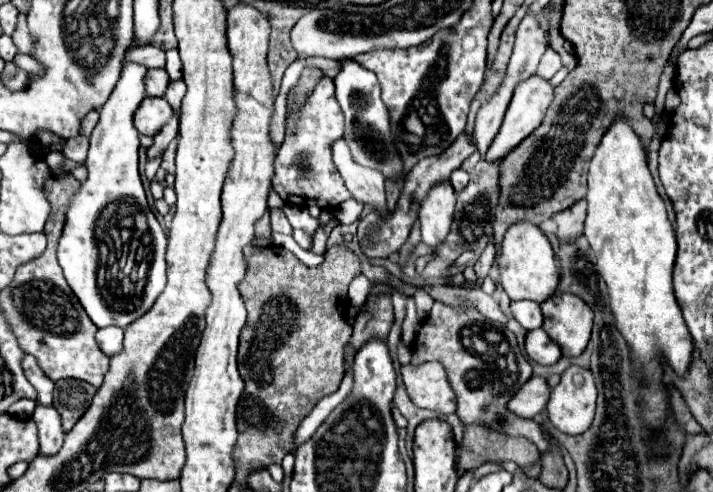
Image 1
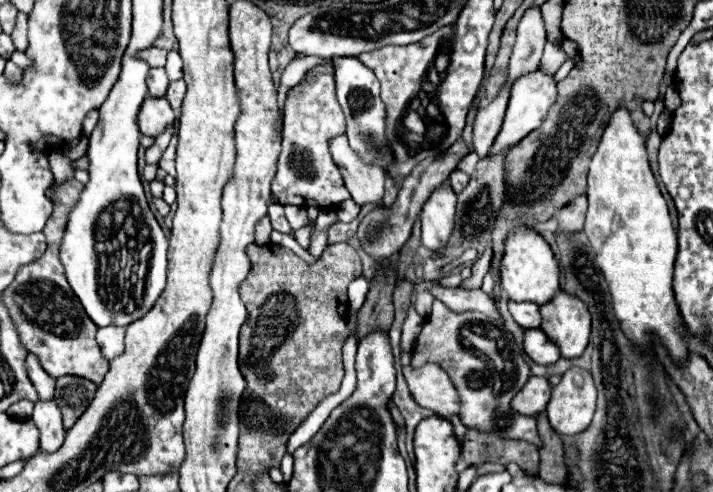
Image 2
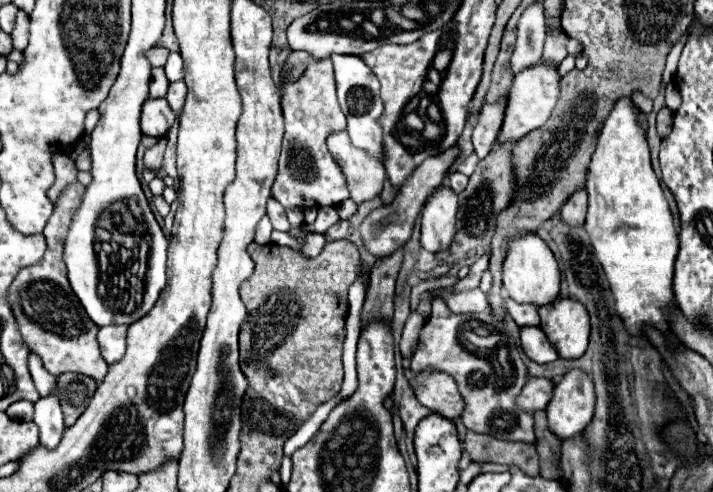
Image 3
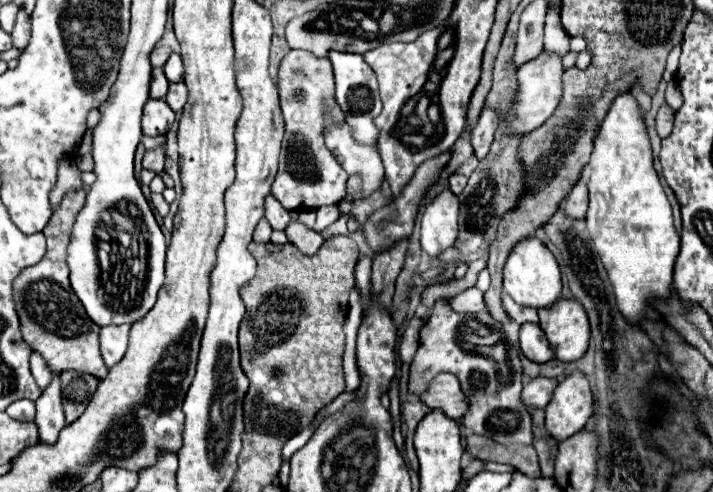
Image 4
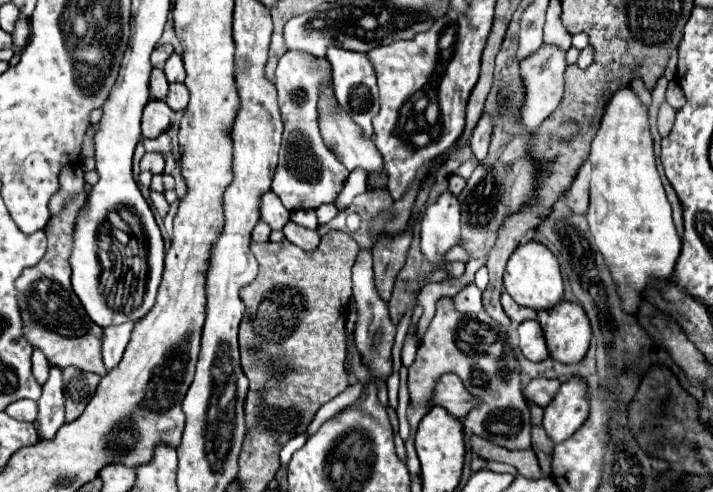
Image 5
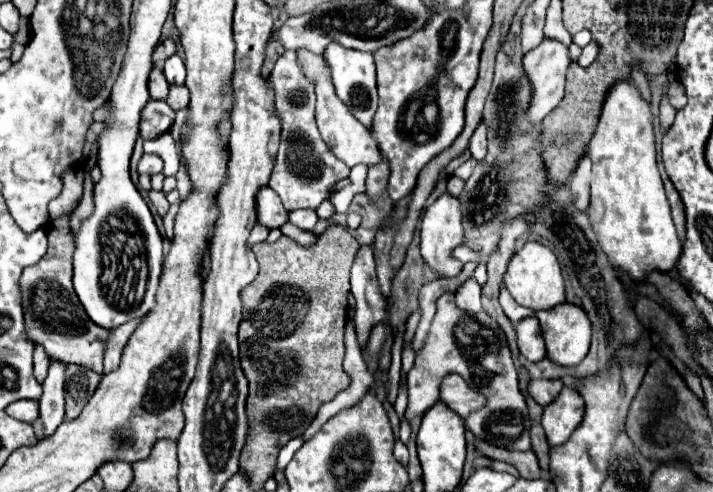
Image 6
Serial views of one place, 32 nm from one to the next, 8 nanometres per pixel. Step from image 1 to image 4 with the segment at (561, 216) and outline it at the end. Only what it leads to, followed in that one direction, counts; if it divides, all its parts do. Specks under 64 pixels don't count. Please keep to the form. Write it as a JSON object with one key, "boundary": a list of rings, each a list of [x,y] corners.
{"boundary":[[[584,166],[580,180],[574,184],[572,192],[564,200],[564,208],[570,218],[584,218],[586,208],[588,208],[588,176],[590,176],[590,166]]]}

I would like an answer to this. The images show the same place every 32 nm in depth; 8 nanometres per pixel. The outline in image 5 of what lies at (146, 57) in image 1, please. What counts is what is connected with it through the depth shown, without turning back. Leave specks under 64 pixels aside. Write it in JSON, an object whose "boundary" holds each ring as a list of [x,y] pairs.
{"boundary":[[[162,44],[152,52],[152,64],[160,66],[162,62],[166,62],[170,58],[170,54],[174,54],[174,48],[170,44]]]}

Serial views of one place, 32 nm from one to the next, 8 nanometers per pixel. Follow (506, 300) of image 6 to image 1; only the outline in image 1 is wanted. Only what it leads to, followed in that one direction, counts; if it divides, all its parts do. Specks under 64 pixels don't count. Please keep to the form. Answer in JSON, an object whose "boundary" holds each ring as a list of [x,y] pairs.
{"boundary":[[[510,302],[510,310],[512,316],[518,320],[518,324],[526,330],[536,330],[542,326],[542,312],[540,312],[540,304],[536,302]]]}

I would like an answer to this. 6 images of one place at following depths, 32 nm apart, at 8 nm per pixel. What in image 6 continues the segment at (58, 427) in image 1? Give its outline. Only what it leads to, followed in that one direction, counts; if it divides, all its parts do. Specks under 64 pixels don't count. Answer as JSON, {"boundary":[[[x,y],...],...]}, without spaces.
{"boundary":[[[60,360],[50,362],[50,372],[42,382],[44,394],[40,402],[40,418],[44,422],[46,436],[52,436],[54,430],[64,422],[64,380],[66,380],[66,364]]]}

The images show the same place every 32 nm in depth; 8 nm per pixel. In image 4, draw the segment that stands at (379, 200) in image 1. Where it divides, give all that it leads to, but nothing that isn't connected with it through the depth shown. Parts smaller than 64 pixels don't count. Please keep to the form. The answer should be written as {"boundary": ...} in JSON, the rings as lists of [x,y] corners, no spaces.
{"boundary":[[[348,120],[340,124],[326,124],[324,140],[328,150],[336,156],[336,160],[344,166],[348,174],[362,174],[364,184],[354,198],[368,196],[380,188],[380,182],[384,180],[384,166],[380,154],[374,146],[360,146],[356,144],[356,140],[352,140],[352,128],[348,128]]]}

